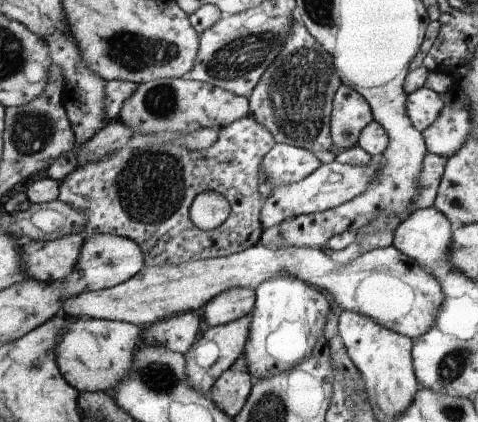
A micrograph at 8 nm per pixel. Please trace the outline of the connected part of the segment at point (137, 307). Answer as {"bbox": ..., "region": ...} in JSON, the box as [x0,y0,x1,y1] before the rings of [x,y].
{"bbox":[63,244,446,340],"region":[[[259,244],[226,257],[181,265],[145,266],[125,283],[68,298],[63,313],[78,318],[118,320],[138,326],[151,326],[174,314],[198,312],[210,300],[232,288],[258,290],[264,282],[284,274],[319,286],[322,291],[334,296],[345,311],[363,314],[374,322],[379,322],[380,326],[414,340],[436,326],[446,298],[440,282],[419,262],[400,252],[394,245],[374,249],[353,262],[340,263],[325,248],[268,248]]]}

